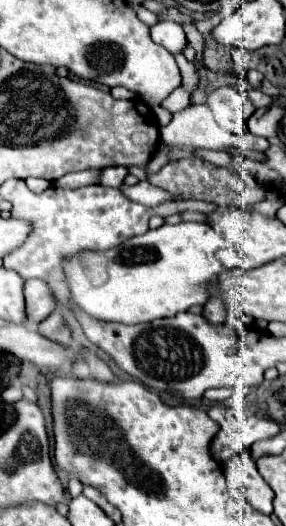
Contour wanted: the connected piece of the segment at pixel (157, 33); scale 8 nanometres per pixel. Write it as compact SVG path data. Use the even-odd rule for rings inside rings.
M160 20L158 24L154 24L154 26L150 28L150 32L152 32L152 40L154 40L156 44L168 48L168 52L172 52L172 54L184 50L184 46L188 44L182 26L176 24L176 22Z

